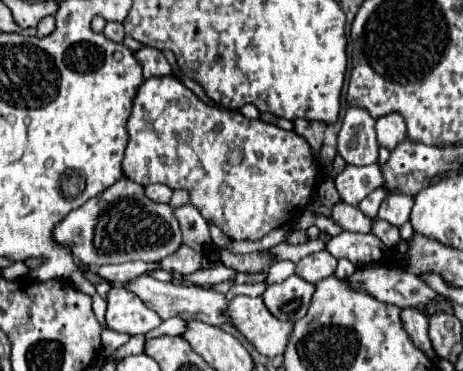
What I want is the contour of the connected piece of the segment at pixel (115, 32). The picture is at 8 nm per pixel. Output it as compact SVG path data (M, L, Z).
M108 22L106 28L104 28L104 34L106 34L106 38L110 38L114 42L122 42L122 38L124 38L124 26L120 22Z

